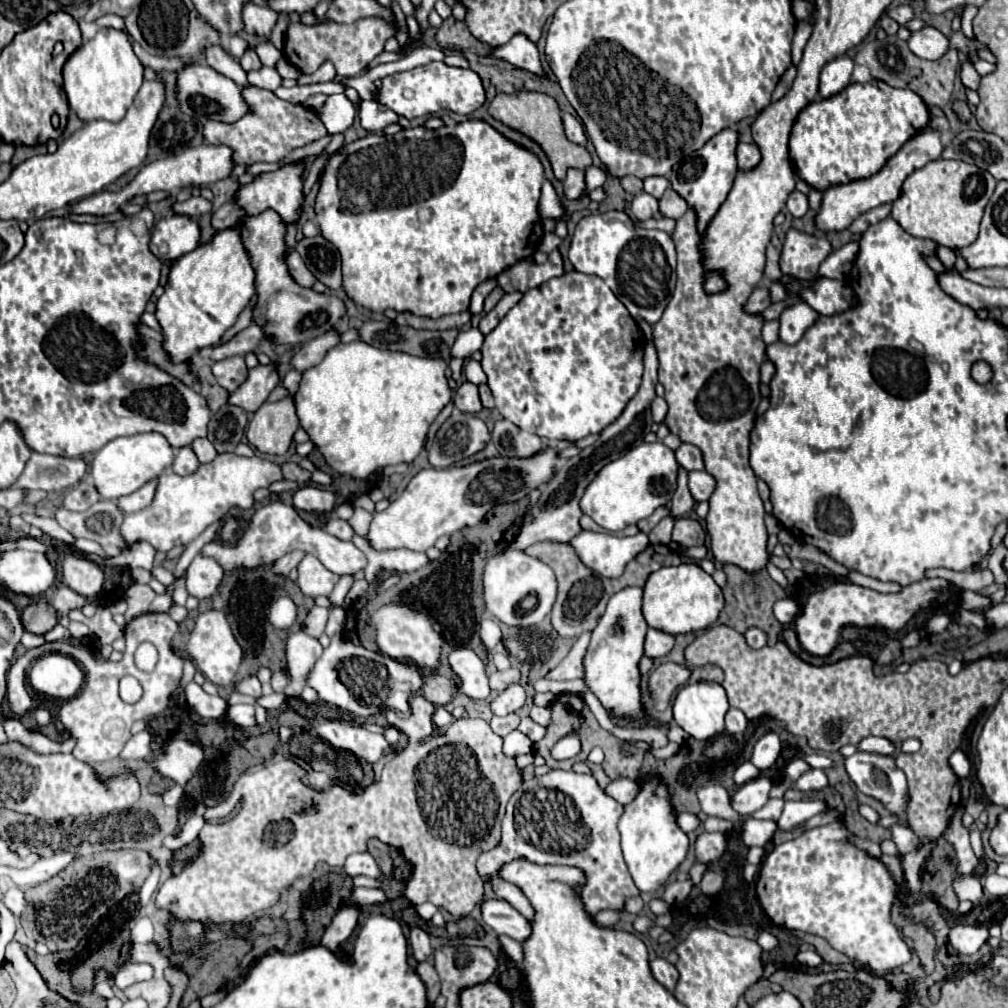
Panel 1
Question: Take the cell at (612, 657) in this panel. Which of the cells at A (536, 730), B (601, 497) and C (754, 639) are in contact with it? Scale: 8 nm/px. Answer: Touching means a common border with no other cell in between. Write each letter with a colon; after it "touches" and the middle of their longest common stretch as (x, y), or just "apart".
A: apart
B: apart
C: apart

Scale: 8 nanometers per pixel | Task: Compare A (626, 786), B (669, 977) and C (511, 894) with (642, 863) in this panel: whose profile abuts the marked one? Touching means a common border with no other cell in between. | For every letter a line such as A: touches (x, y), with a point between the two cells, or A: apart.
A: touches (635, 796)
B: apart
C: touches (622, 853)

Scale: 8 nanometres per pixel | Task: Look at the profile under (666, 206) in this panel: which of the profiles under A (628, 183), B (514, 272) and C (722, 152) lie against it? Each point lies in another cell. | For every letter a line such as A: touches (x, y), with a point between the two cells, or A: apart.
A: apart
B: apart
C: touches (680, 196)

